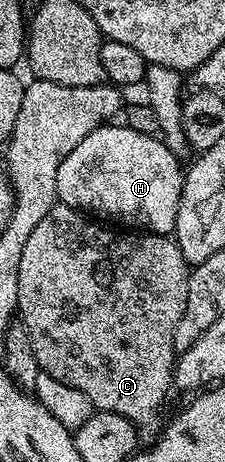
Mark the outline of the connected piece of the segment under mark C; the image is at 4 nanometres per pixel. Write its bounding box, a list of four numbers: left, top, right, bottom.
[16,201,190,445]

